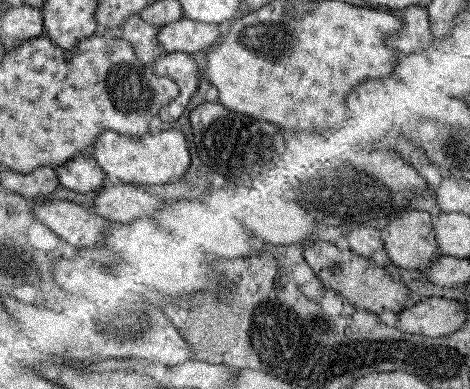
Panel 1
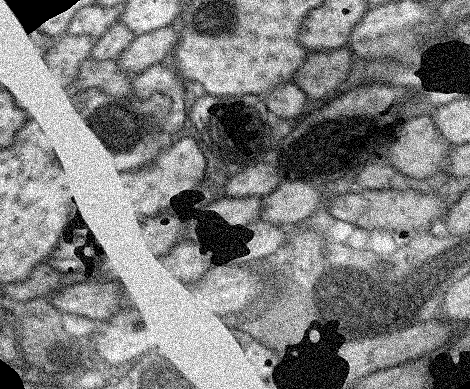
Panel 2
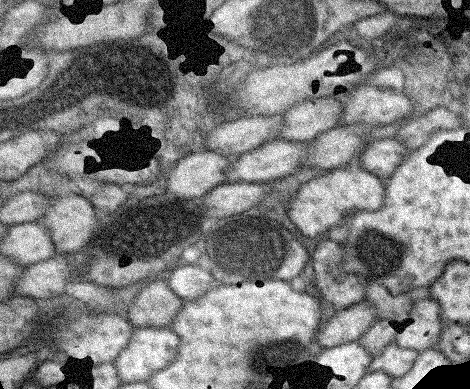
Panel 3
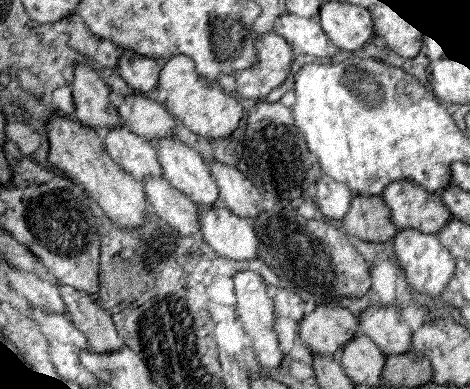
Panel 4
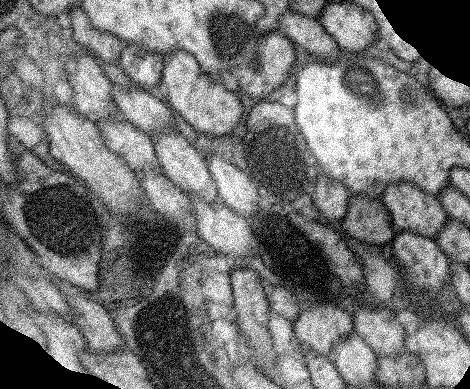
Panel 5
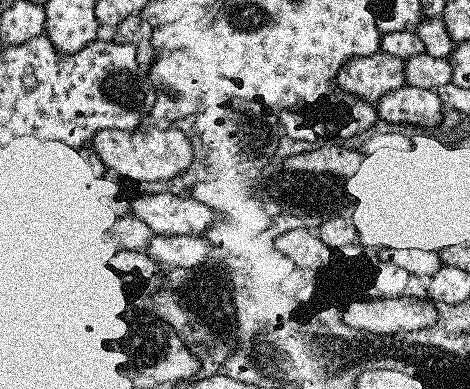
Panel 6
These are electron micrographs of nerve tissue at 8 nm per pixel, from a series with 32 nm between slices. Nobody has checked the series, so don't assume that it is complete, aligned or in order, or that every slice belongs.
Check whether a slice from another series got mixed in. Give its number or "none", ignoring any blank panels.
none

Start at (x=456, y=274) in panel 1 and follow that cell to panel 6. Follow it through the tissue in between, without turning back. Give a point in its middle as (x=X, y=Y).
(x=422, y=264)

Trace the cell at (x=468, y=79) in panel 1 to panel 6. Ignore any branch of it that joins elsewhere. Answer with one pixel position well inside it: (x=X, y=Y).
(x=424, y=73)

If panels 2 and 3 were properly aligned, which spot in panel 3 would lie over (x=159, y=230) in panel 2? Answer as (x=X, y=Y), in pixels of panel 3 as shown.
(x=326, y=155)

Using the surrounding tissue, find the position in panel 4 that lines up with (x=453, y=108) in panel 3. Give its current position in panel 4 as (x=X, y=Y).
(x=66, y=31)

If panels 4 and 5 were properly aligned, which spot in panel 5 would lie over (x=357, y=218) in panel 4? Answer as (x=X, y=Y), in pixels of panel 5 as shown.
(x=356, y=221)

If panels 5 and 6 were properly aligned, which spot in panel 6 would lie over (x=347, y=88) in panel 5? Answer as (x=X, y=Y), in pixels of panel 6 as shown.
(x=244, y=32)

